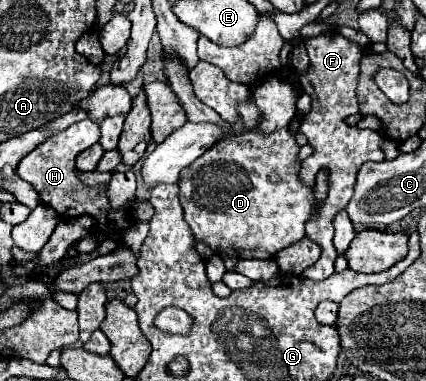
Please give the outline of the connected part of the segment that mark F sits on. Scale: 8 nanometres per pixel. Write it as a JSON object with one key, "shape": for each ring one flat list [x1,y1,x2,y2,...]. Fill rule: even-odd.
{"shape":[[323,33,319,37,307,39,305,41,311,65,307,75,301,79,301,87,307,95,311,95,311,111,303,117,299,133,303,133,313,147,313,153,303,161,301,169,301,181,307,185,313,193,315,199,315,175,319,171,327,171,327,197,323,201,313,201,313,211,311,217,305,223,305,235,315,241,323,251,321,257,307,267,301,275,305,279,327,279,333,273,333,263,337,259,337,249,333,245,333,217,339,209,343,209,351,193,355,189,355,175,359,167,367,161,385,161,385,151,383,151,383,135,377,131,359,131,357,127,345,125,345,117,353,115,359,111,357,97,355,97,355,87,357,87,357,77,359,77,359,61,361,61,361,49,357,43,347,41,339,33]]}

